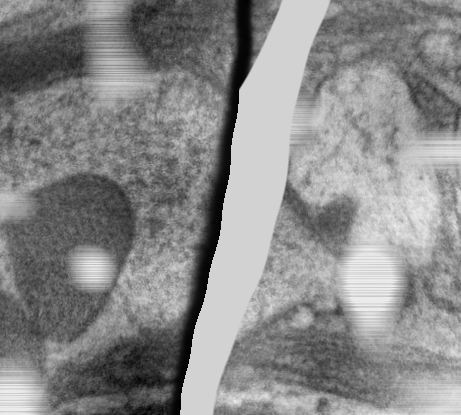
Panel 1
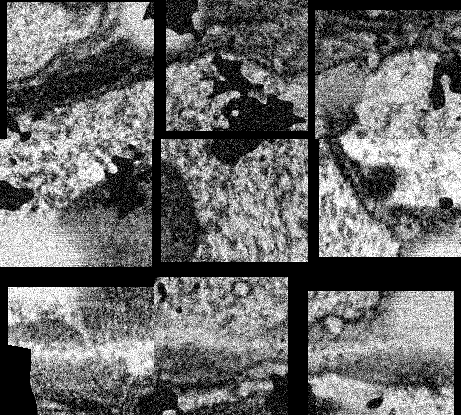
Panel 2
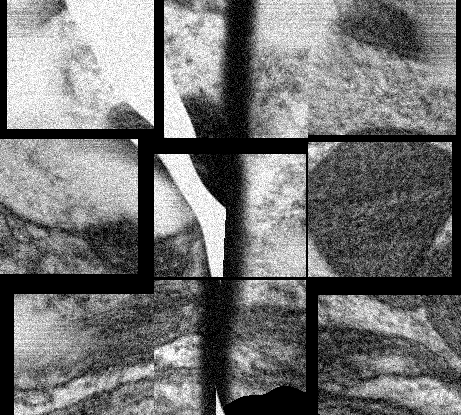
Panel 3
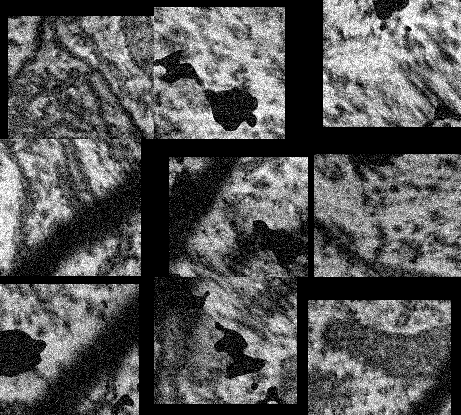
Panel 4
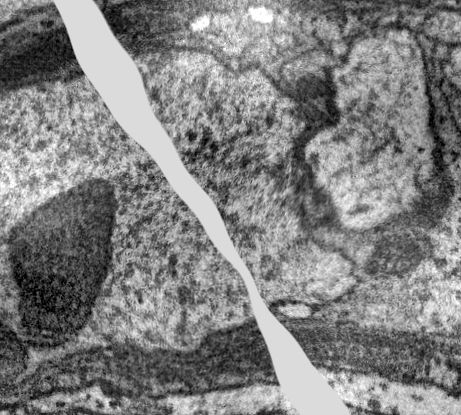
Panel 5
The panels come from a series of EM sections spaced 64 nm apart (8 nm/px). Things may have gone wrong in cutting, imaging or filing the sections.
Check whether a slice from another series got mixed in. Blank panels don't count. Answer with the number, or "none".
4

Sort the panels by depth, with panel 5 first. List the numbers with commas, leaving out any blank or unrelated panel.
5, 2, 1, 3

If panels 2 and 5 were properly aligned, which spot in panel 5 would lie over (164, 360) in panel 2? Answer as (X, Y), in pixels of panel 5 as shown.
(99, 366)

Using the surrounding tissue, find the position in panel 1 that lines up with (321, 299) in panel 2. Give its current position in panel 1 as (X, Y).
(287, 280)

